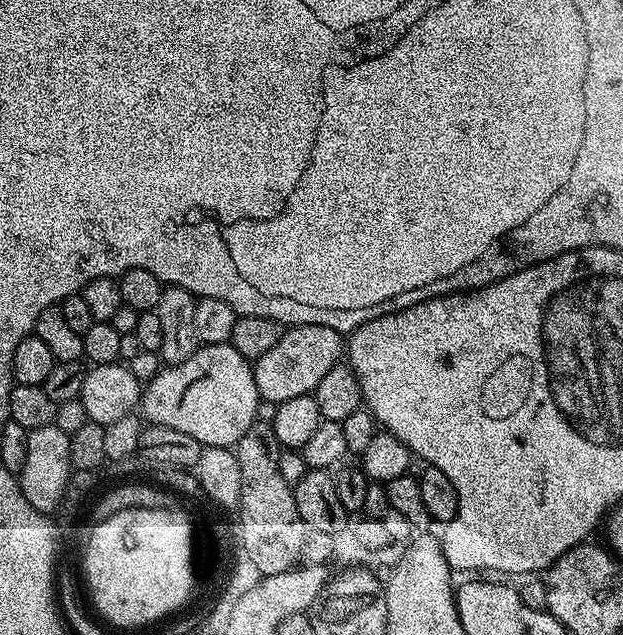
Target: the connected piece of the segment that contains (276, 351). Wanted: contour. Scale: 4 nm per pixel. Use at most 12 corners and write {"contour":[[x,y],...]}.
{"contour":[[294,325],[252,362],[262,402],[316,390],[343,357],[331,327]]}

